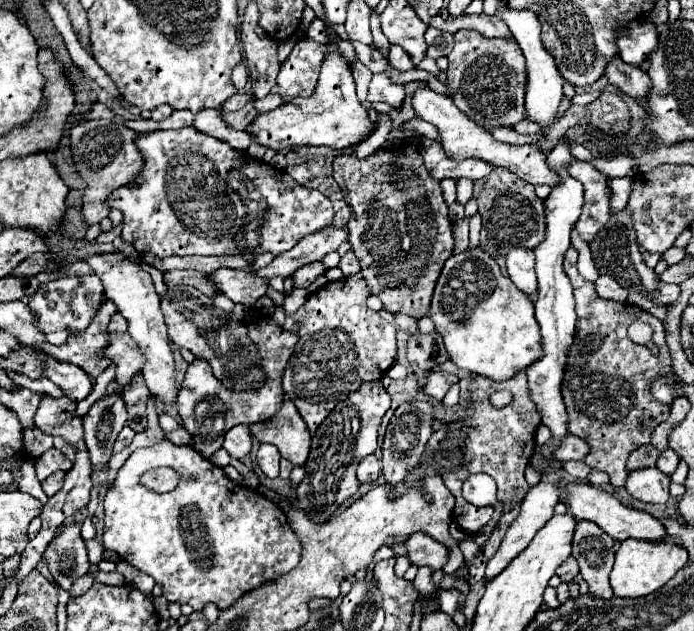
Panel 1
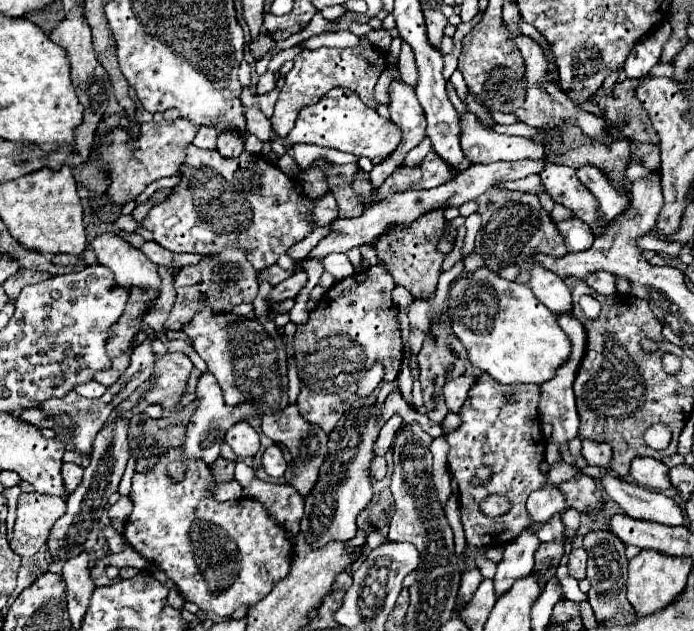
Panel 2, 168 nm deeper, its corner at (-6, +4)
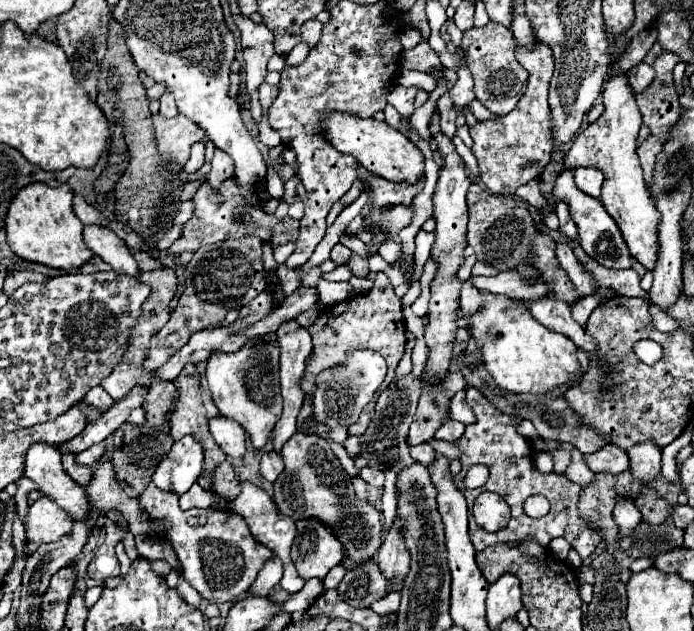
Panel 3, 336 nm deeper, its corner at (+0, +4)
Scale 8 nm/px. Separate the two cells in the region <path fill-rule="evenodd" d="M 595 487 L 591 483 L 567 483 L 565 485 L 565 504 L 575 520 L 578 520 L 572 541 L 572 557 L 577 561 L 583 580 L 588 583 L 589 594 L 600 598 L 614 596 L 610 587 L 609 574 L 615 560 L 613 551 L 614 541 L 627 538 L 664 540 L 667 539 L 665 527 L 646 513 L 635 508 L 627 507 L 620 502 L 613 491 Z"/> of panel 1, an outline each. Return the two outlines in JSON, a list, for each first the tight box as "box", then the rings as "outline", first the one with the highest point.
[{"box":[565,483,667,541],"outline":[[[567,483],[565,485],[565,504],[575,520],[586,520],[596,523],[605,533],[608,533],[614,541],[623,541],[627,538],[646,539],[646,540],[664,540],[667,539],[665,527],[661,521],[658,521],[646,513],[635,508],[627,507],[620,502],[613,491],[607,493],[609,489],[595,487],[591,483]]]},{"box":[572,520,615,598],"outline":[[[578,520],[572,541],[572,557],[577,561],[583,580],[588,583],[589,594],[600,598],[614,596],[610,587],[609,574],[615,560],[614,540],[596,523]]]}]

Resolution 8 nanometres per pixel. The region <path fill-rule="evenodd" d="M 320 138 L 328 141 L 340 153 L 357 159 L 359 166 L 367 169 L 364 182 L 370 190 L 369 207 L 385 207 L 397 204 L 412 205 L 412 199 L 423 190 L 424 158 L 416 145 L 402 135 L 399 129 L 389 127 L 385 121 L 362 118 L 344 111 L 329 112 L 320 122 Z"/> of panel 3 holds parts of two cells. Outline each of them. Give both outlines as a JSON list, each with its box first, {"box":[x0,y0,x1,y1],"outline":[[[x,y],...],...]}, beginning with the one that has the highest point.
[{"box":[318,111,424,183],"outline":[[[344,111],[329,112],[320,122],[318,136],[328,141],[340,153],[353,156],[368,173],[388,181],[416,183],[418,178],[424,176],[423,153],[408,136],[402,135],[395,127],[389,127],[385,121],[362,118]]]},{"box":[364,173,425,208],"outline":[[[368,173],[364,177],[364,182],[370,190],[369,207],[372,208],[397,204],[412,205],[412,199],[423,190],[425,185],[424,177],[418,178],[416,183],[393,182],[373,173]]]}]

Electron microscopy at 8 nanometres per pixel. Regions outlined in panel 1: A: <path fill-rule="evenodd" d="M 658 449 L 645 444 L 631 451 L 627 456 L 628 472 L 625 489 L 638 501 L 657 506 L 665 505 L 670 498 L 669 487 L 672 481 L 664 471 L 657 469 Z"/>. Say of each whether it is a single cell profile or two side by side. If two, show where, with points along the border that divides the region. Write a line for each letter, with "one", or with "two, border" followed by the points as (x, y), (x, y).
A: two, border (655, 467), (636, 469), (628, 473)

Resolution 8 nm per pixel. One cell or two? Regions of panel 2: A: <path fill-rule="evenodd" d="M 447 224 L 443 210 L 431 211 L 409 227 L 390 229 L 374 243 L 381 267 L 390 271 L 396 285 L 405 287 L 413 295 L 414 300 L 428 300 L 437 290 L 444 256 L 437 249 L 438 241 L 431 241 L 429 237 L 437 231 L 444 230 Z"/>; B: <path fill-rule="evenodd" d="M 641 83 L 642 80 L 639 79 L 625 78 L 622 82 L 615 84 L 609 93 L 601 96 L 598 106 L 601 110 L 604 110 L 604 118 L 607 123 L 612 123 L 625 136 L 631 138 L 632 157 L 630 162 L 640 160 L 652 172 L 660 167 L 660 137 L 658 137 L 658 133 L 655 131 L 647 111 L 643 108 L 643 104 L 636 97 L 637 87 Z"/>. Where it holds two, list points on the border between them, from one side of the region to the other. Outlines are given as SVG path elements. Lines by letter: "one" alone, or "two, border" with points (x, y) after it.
A: one
B: two, border (632, 141), (639, 140), (658, 145)

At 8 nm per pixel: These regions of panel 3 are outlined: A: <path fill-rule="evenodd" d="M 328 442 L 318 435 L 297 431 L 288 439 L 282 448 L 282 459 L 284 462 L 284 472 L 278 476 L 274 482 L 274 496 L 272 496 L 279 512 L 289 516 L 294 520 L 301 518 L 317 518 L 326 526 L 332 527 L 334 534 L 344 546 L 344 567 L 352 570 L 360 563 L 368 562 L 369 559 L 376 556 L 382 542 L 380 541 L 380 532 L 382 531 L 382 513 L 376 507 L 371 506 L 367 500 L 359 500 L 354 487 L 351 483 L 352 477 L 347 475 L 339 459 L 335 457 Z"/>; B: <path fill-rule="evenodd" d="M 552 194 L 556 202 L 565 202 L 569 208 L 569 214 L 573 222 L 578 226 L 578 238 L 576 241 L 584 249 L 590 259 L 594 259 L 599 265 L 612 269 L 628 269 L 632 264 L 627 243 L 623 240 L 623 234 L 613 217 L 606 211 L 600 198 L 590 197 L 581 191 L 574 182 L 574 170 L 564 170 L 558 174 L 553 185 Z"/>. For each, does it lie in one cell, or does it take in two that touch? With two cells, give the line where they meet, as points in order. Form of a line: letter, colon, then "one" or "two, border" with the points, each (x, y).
A: one
B: one

